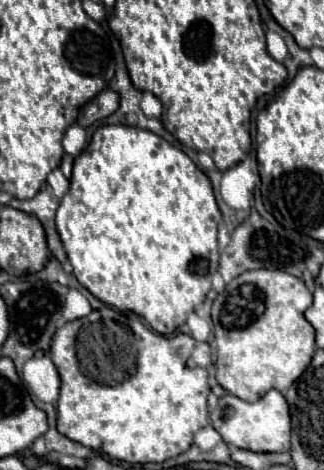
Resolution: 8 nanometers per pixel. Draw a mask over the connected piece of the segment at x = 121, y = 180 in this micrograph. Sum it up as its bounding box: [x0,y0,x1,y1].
[57,125,221,335]

